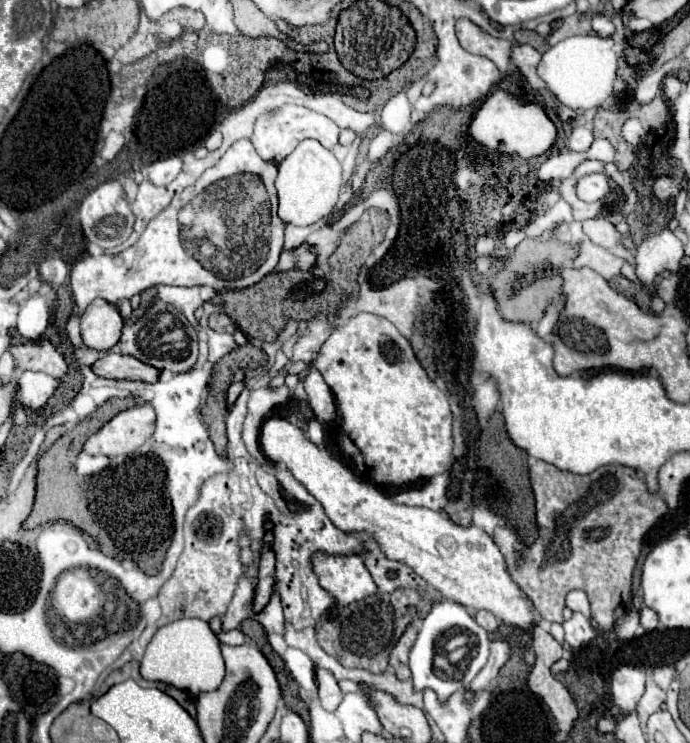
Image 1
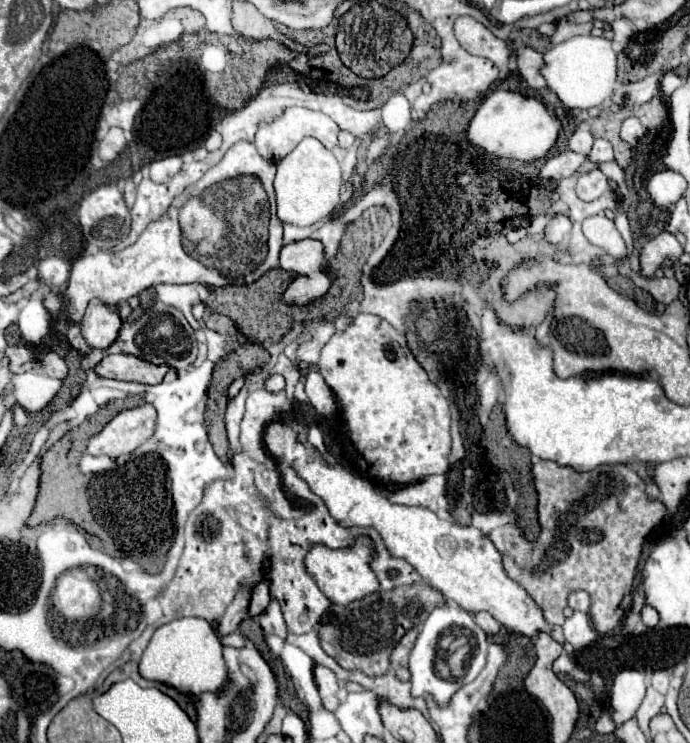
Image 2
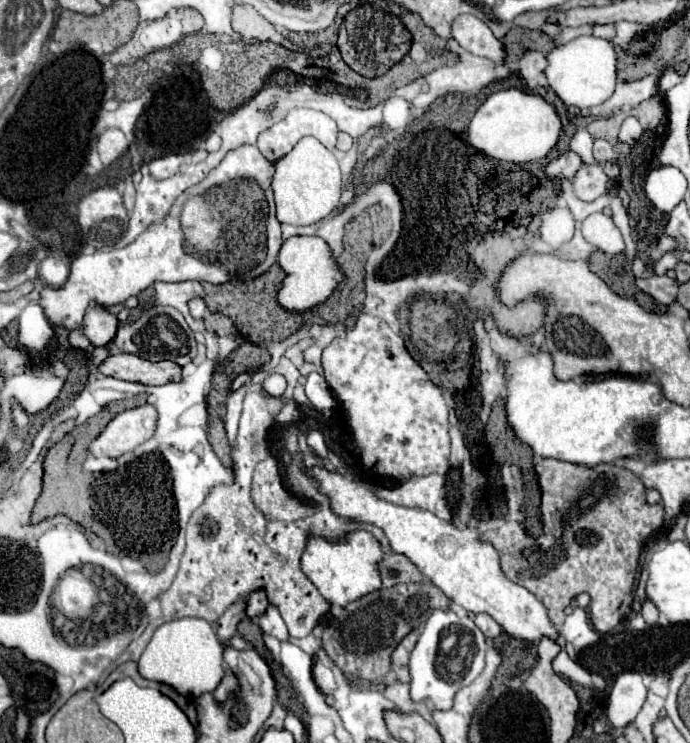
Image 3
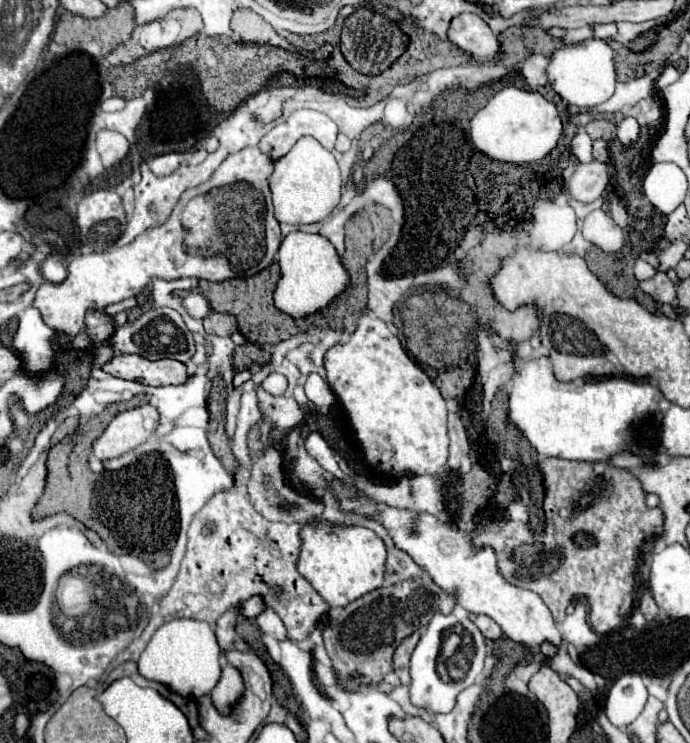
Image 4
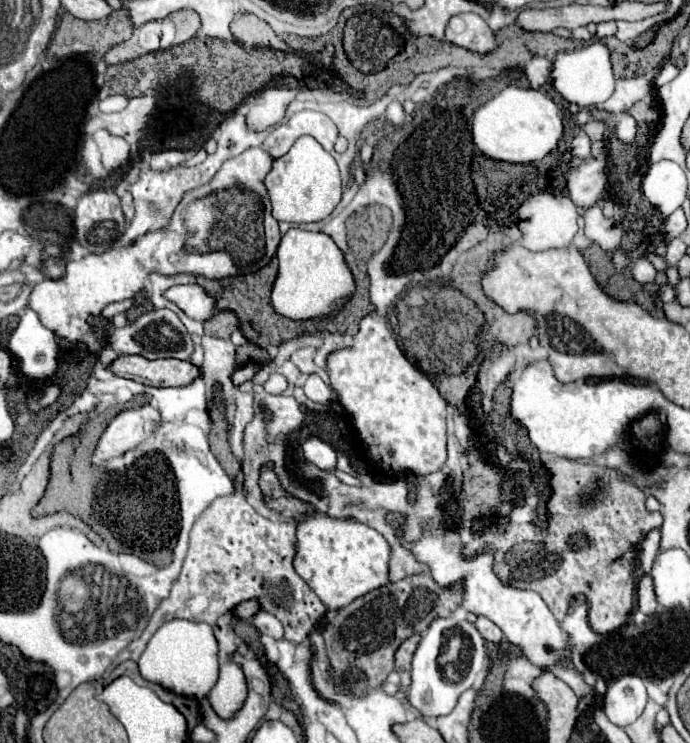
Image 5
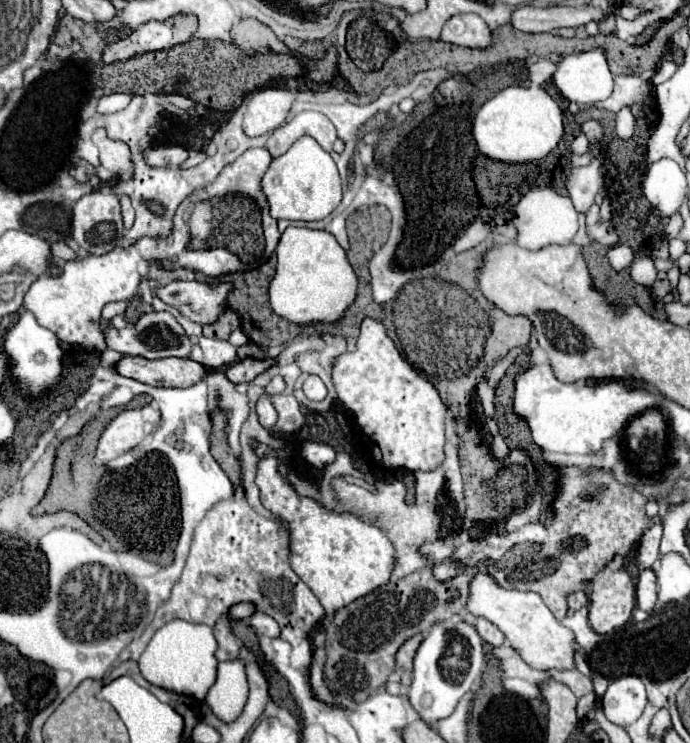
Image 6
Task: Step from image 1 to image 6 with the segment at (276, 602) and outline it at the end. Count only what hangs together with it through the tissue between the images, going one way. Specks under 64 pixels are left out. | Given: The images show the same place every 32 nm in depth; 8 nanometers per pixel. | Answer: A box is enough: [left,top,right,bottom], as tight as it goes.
[250,612,280,638]

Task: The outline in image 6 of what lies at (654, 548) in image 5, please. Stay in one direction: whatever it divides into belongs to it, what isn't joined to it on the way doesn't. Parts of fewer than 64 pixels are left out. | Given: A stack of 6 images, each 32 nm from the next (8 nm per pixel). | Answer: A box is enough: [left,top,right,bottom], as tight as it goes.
[636,524,662,569]

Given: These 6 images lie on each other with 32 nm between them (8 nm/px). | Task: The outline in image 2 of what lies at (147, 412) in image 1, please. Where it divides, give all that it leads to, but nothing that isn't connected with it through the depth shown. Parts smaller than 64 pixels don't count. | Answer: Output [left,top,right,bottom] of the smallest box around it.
[86,404,156,458]

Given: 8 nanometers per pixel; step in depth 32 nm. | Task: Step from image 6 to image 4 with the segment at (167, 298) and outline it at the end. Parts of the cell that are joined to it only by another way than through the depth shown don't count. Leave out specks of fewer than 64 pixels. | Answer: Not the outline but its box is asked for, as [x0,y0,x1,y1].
[182,290,210,318]

